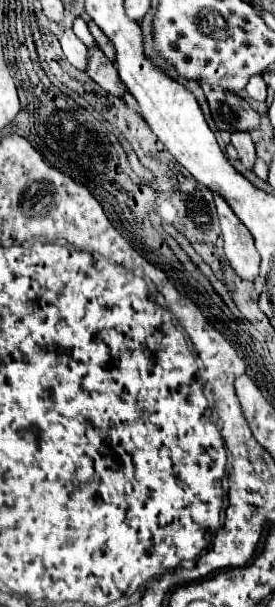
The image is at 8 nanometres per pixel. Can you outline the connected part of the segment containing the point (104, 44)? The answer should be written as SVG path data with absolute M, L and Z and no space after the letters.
M88 22L88 28L90 28L90 32L92 32L92 36L94 36L96 44L98 44L98 48L106 54L106 58L108 58L108 60L112 60L112 62L114 62L114 46L110 46L110 40L102 34L102 30L100 30L94 22Z

